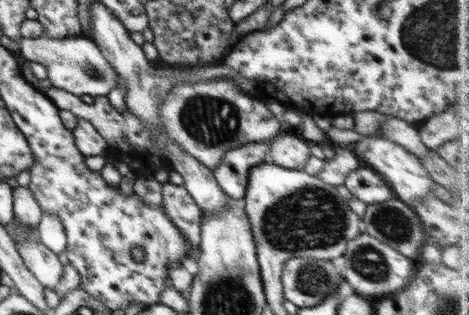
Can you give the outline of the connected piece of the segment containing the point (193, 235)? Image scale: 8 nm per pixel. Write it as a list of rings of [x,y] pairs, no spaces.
[[[164,184],[162,189],[162,208],[178,231],[182,232],[190,244],[188,258],[196,257],[201,240],[200,223],[203,212],[196,201],[180,185]]]

